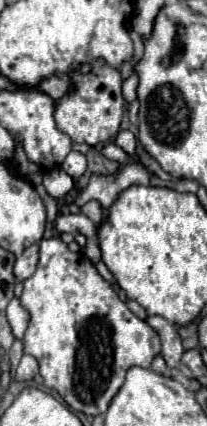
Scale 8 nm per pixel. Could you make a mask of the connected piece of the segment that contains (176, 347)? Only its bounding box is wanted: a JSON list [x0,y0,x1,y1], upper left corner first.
[147,316,183,368]

